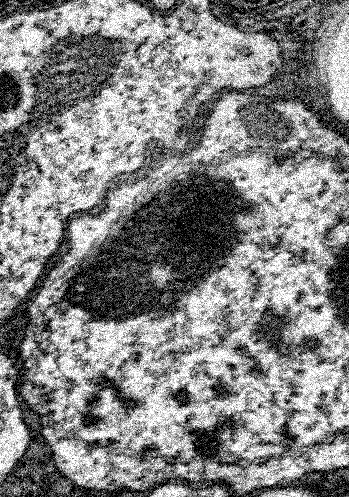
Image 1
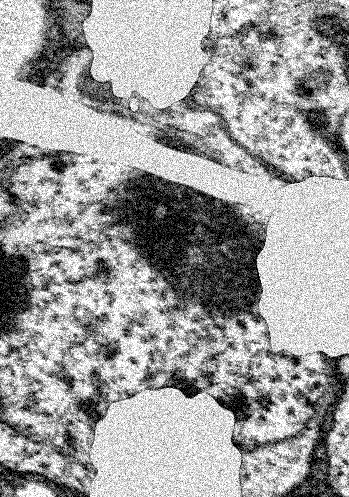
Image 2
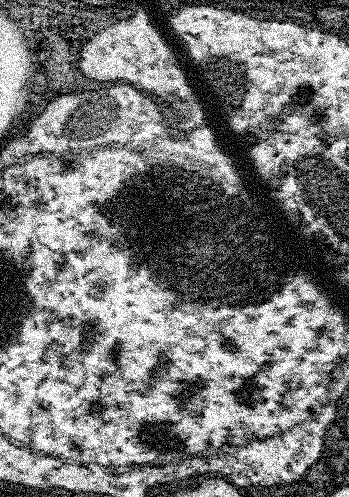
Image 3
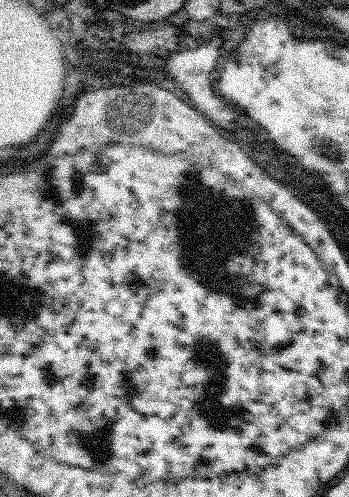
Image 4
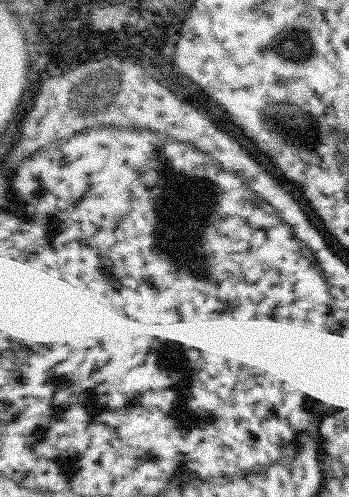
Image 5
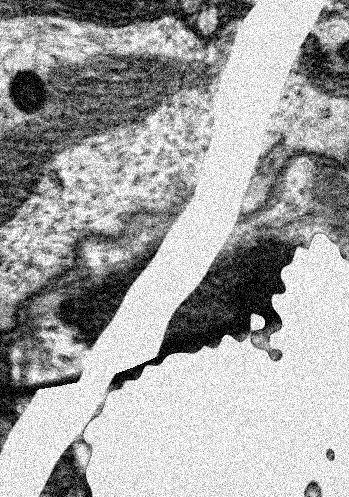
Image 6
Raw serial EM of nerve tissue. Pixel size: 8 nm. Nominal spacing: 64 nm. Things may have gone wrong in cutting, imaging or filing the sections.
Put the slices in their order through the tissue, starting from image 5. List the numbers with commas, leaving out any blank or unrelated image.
5, 4, 2, 3, 1, 6

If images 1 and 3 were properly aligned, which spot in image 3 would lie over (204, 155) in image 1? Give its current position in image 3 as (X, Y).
(148, 149)

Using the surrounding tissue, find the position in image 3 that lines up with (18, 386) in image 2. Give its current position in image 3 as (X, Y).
(23, 402)

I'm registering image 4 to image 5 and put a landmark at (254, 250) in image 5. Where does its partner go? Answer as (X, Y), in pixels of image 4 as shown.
(281, 276)

